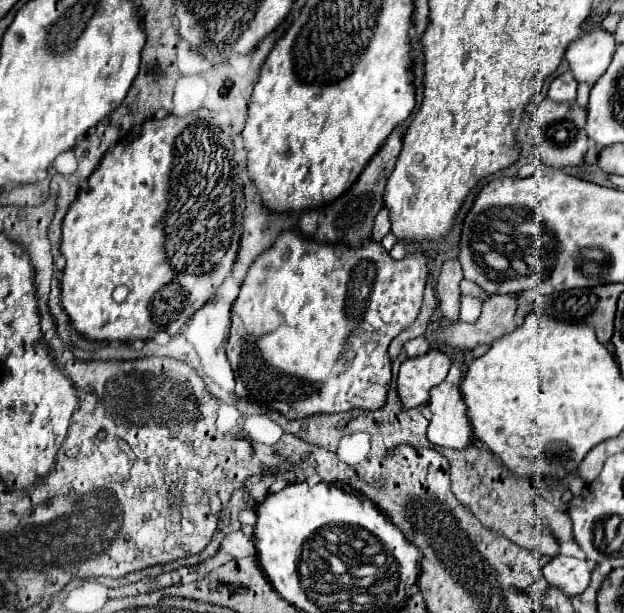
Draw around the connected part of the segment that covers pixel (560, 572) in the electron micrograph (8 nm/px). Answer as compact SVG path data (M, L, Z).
M562 554L554 556L544 568L546 580L568 596L576 596L582 594L582 590L586 590L590 582L590 572L592 564L588 560L562 556Z

